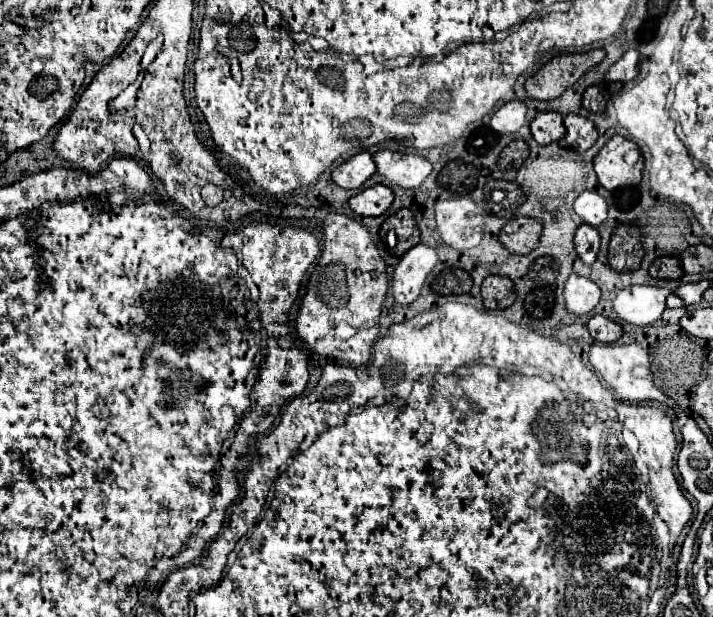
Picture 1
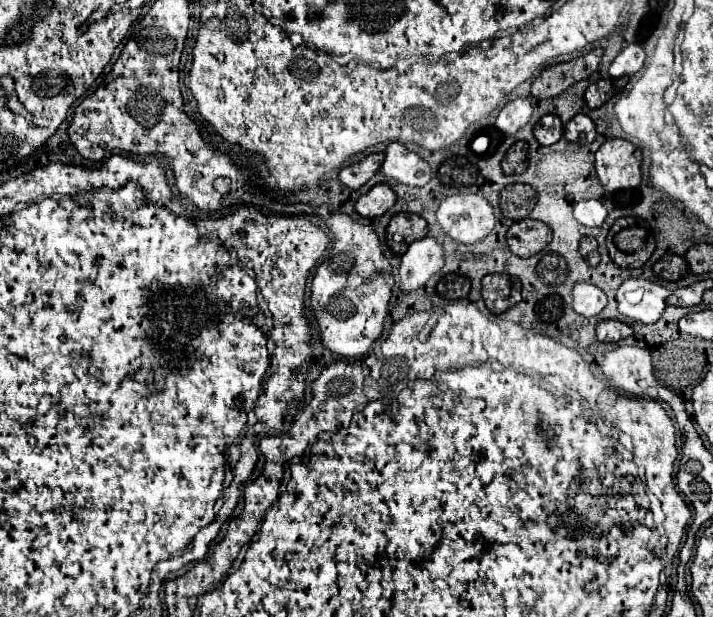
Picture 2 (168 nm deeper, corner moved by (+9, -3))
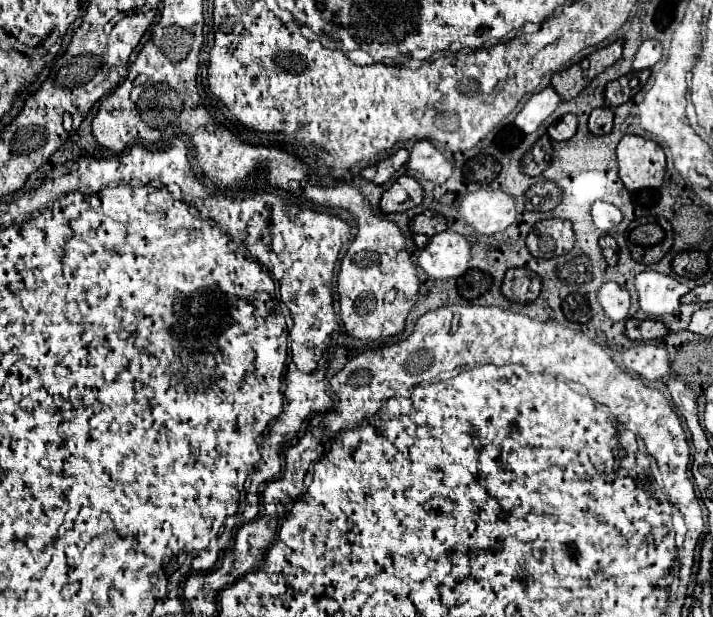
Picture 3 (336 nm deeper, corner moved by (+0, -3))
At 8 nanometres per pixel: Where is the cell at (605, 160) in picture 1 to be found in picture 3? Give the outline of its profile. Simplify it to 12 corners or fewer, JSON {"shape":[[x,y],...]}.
{"shape":[[623,136],[619,178],[627,190],[659,188],[665,154],[653,140]]}

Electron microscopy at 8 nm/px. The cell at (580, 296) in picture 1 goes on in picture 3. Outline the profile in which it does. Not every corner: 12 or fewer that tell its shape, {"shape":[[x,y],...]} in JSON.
{"shape":[[605,282],[597,302],[611,320],[625,320],[629,292]]}

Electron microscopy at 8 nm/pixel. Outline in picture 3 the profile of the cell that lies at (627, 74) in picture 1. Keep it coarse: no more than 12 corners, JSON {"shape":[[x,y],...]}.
{"shape":[[645,40],[633,60],[633,70],[645,70],[659,62],[659,40]]}

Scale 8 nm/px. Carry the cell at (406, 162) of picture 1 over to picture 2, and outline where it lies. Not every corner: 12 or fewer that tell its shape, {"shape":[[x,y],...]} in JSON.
{"shape":[[400,142],[380,172],[408,186],[430,180],[430,164]]}

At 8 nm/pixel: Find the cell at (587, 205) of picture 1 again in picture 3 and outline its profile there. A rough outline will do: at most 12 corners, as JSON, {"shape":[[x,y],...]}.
{"shape":[[609,202],[591,206],[595,226],[605,232],[623,220]]}

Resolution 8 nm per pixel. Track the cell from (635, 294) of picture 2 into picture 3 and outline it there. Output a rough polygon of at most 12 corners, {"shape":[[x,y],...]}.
{"shape":[[653,270],[637,274],[641,310],[673,314],[689,288]]}

